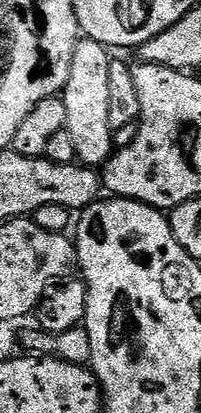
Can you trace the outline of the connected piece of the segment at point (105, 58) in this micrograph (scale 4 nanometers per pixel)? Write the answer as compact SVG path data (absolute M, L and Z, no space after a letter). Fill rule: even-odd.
M80 39L79 45L73 50L73 66L69 66L69 82L62 90L67 115L65 131L73 134L73 146L77 146L78 163L84 166L102 166L111 159L113 133L109 126L109 66L113 59L106 44L98 44L96 40Z

